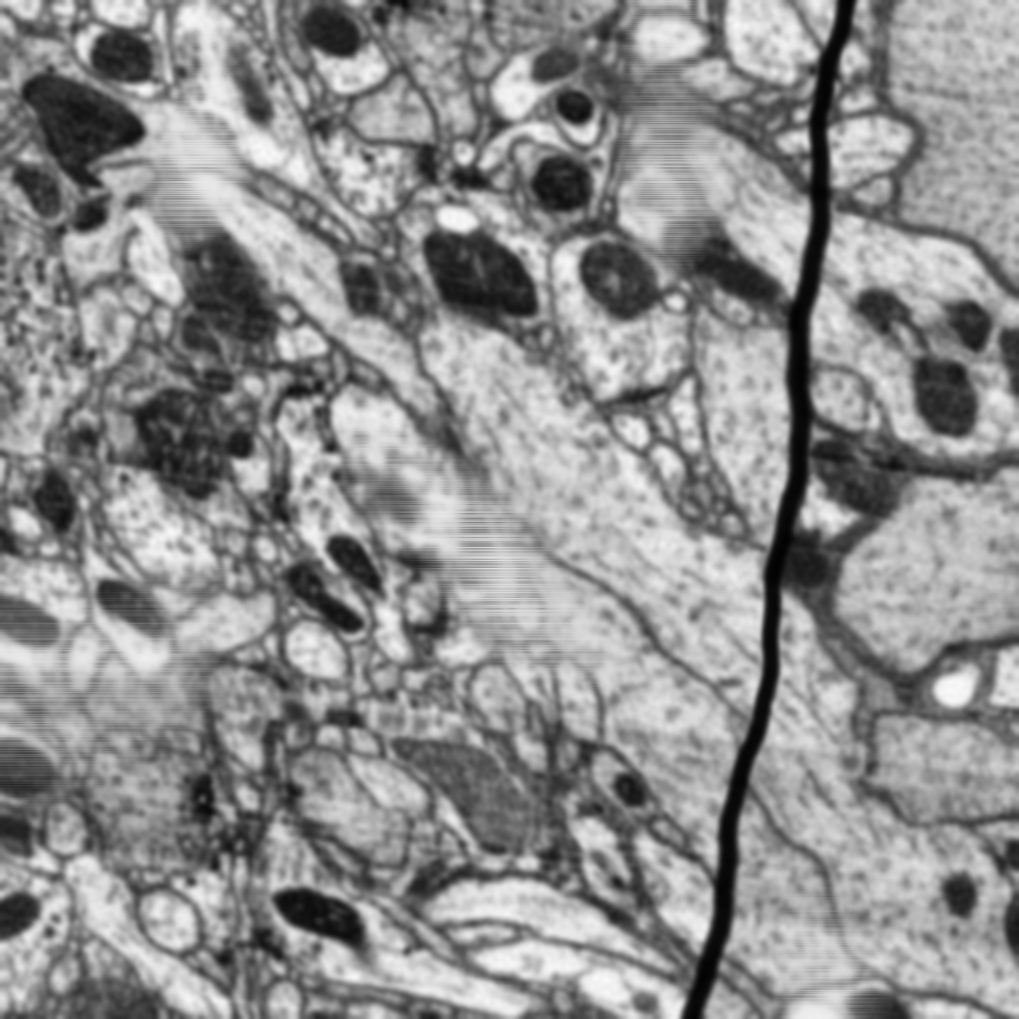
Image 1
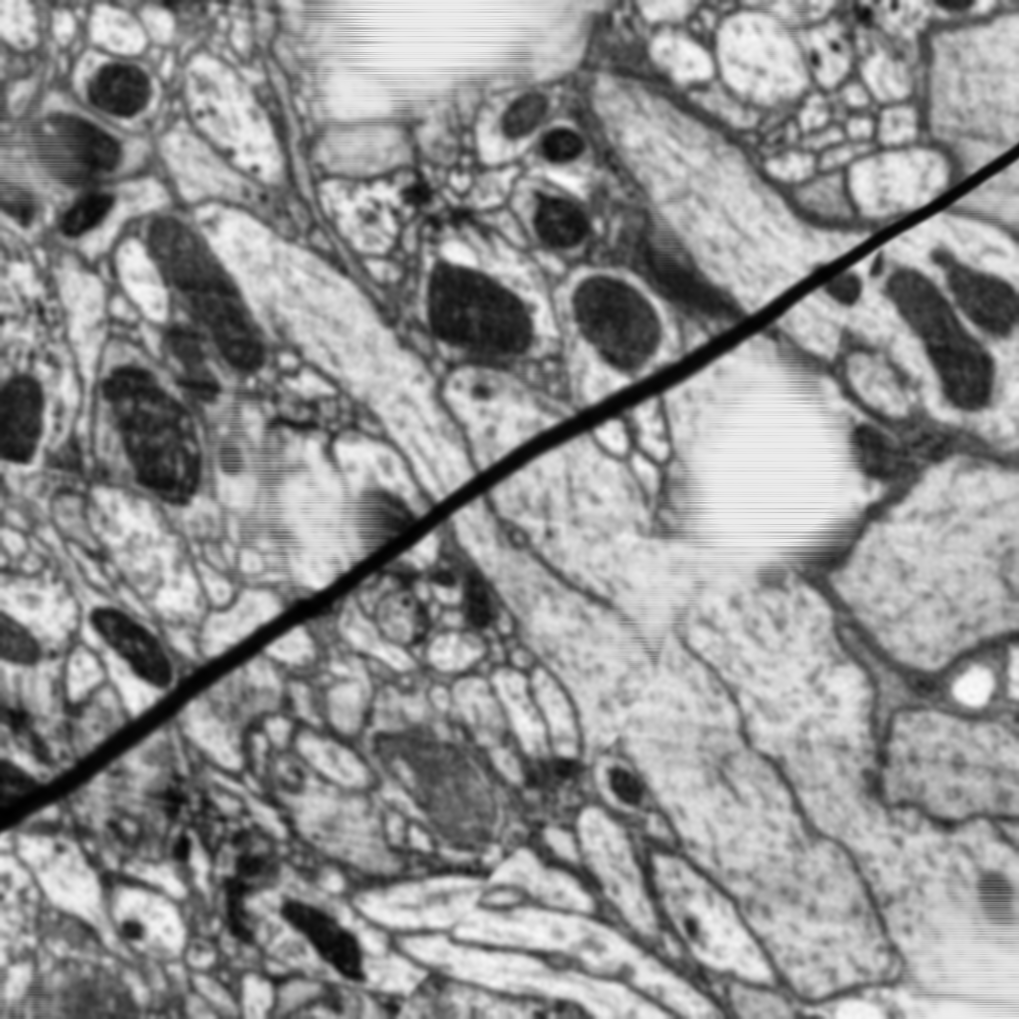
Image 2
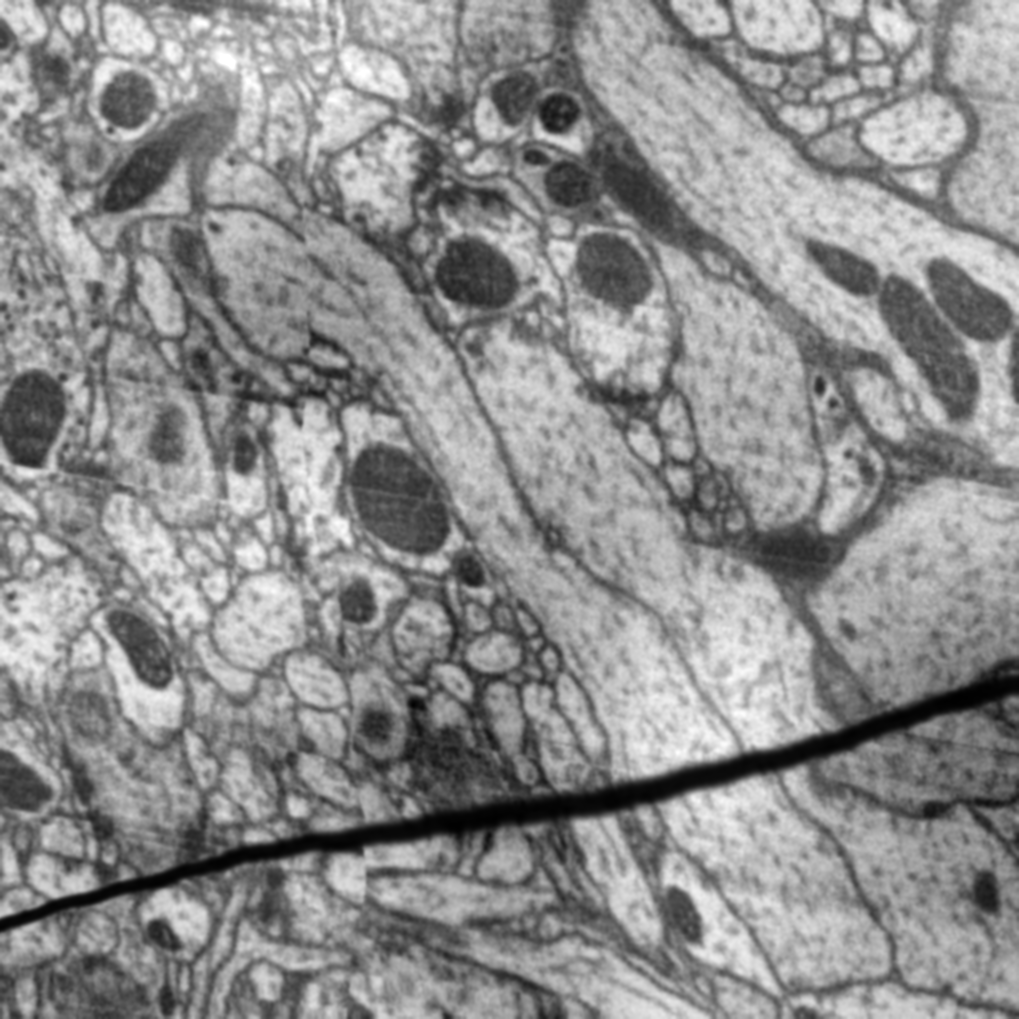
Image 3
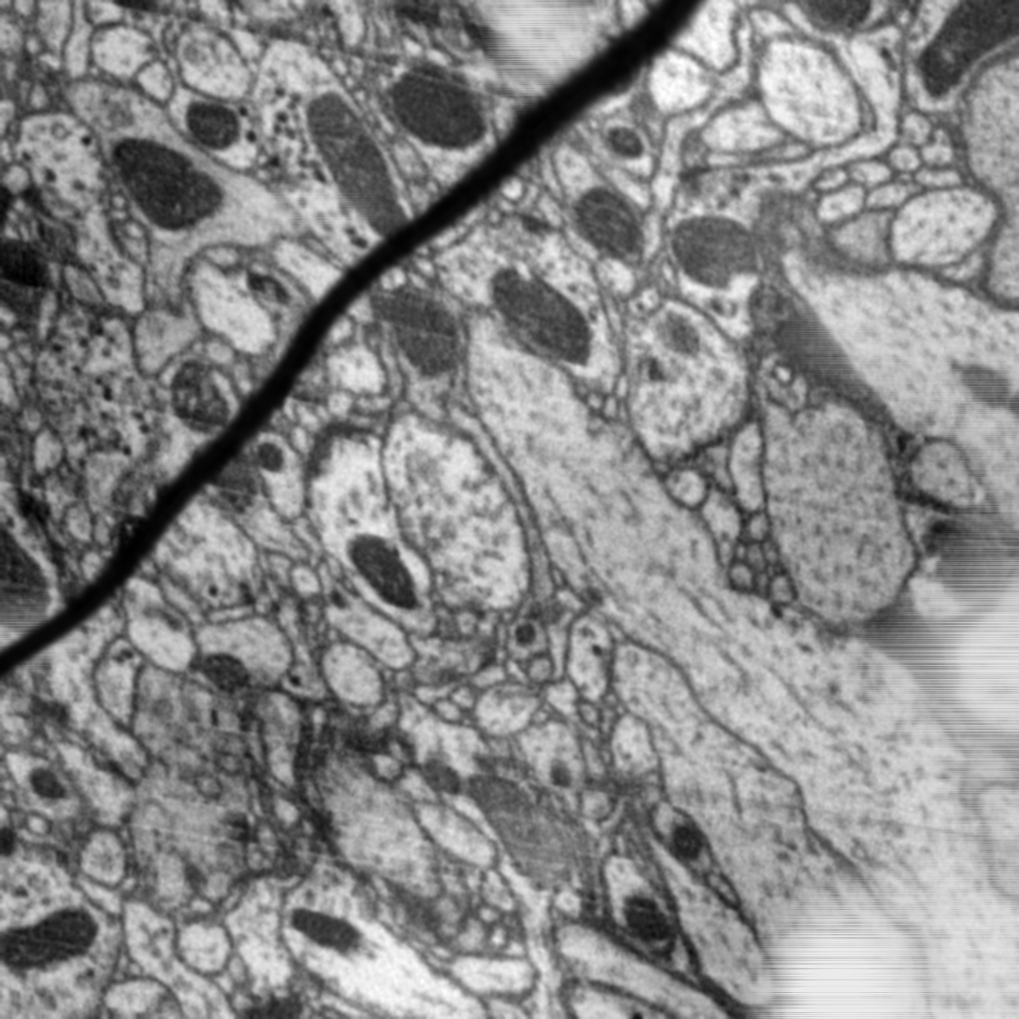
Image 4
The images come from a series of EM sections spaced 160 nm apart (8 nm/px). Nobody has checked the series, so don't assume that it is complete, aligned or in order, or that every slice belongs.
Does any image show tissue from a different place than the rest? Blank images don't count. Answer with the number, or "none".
none

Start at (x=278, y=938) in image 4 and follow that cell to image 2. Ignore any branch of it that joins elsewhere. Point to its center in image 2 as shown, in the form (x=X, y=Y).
(x=168, y=878)

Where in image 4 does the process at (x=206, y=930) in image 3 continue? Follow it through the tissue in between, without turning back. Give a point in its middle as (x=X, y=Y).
(x=204, y=946)

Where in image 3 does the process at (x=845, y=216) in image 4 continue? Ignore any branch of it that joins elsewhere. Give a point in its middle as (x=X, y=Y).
(x=807, y=120)

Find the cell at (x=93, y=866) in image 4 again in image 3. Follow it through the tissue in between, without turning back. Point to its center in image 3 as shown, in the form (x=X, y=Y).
(x=60, y=836)

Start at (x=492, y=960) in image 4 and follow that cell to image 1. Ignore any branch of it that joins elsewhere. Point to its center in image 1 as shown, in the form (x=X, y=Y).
(x=483, y=933)

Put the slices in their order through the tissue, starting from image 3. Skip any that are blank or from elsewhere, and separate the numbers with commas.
3, 2, 1, 4

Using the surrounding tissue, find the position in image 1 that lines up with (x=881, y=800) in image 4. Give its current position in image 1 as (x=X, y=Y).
(x=787, y=729)

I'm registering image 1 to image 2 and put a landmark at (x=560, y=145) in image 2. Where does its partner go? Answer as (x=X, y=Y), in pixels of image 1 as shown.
(x=566, y=112)

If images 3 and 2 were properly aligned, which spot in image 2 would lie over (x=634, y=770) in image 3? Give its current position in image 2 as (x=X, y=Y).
(x=632, y=731)

